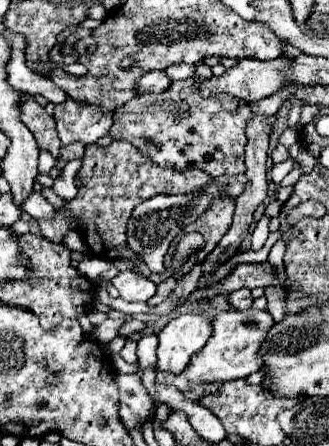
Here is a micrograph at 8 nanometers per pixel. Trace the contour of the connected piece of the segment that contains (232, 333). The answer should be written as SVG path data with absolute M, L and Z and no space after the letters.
M253 308L249 310L227 310L217 316L215 332L197 354L193 354L189 366L181 374L165 374L155 368L155 382L163 386L175 386L181 392L191 390L197 384L203 382L227 382L245 378L253 372L261 370L261 360L257 358L259 344L263 342L267 330L273 326L273 316L269 312L257 312Z

